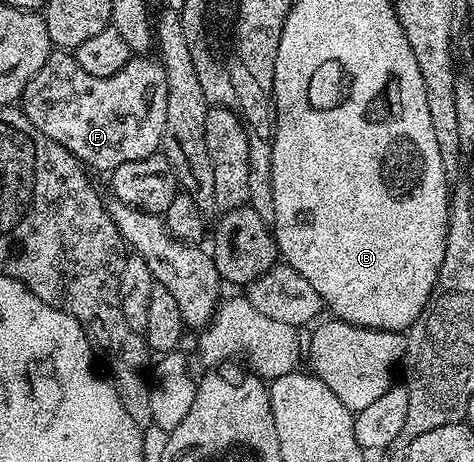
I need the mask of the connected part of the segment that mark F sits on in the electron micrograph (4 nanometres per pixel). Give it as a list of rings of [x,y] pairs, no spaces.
[[[63,50],[52,51],[51,57],[33,74],[21,97],[21,110],[53,142],[65,146],[88,169],[110,174],[125,162],[137,162],[160,151],[165,130],[167,79],[163,65],[155,58],[133,58],[117,74],[109,78],[93,78],[77,66],[74,55]]]

